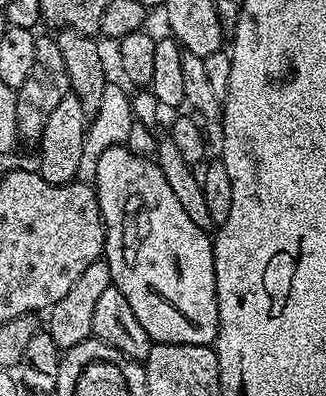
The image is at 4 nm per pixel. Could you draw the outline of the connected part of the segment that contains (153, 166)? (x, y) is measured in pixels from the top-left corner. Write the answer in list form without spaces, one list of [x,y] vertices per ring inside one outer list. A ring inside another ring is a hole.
[[[124,145],[110,147],[98,159],[94,188],[104,220],[103,260],[110,267],[112,284],[129,301],[146,335],[157,345],[212,345],[220,333],[213,238],[186,215],[155,160],[135,157]]]

